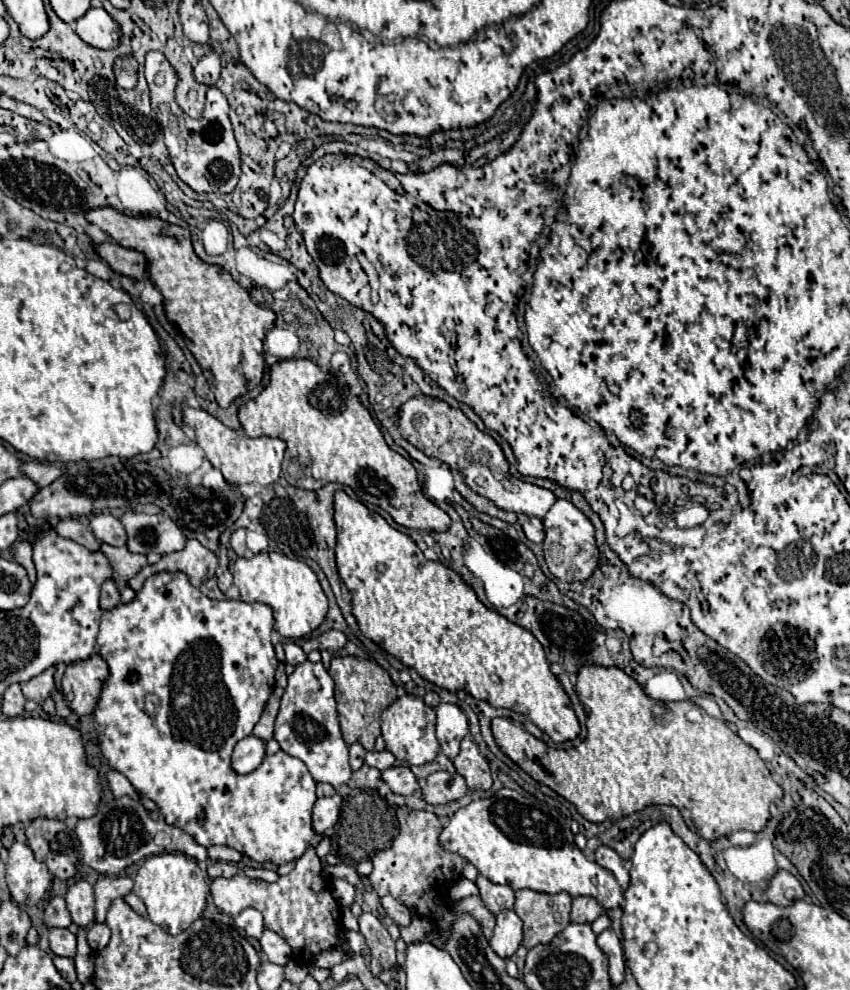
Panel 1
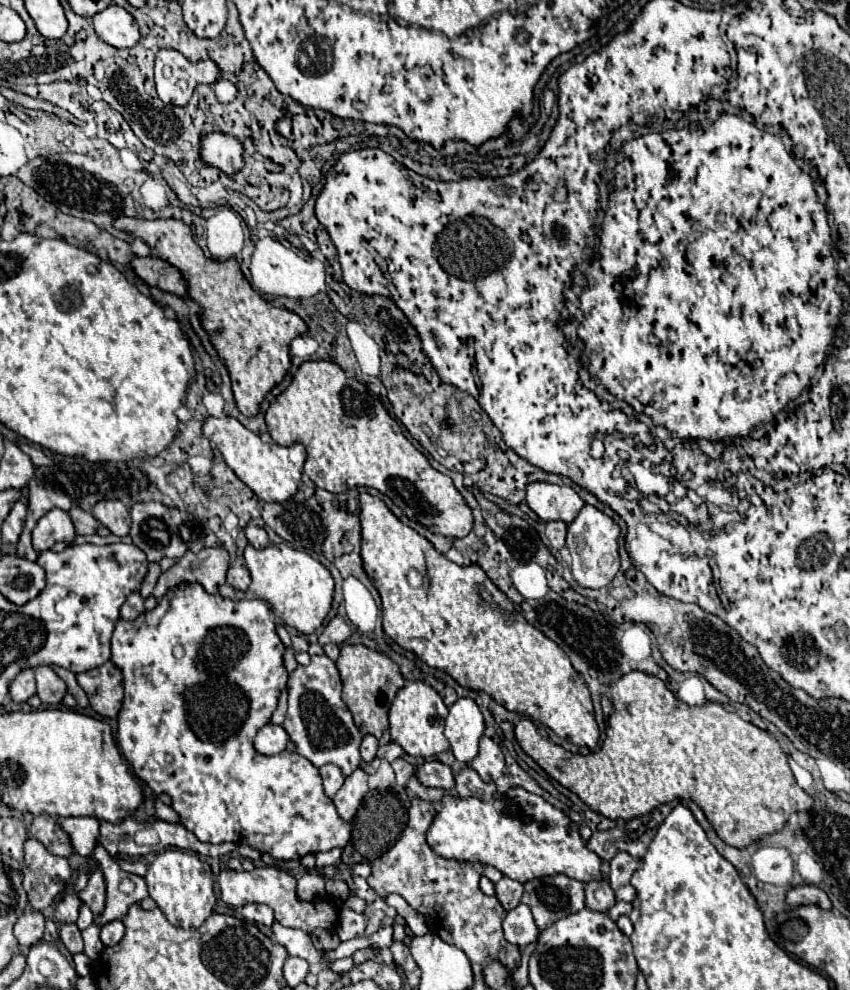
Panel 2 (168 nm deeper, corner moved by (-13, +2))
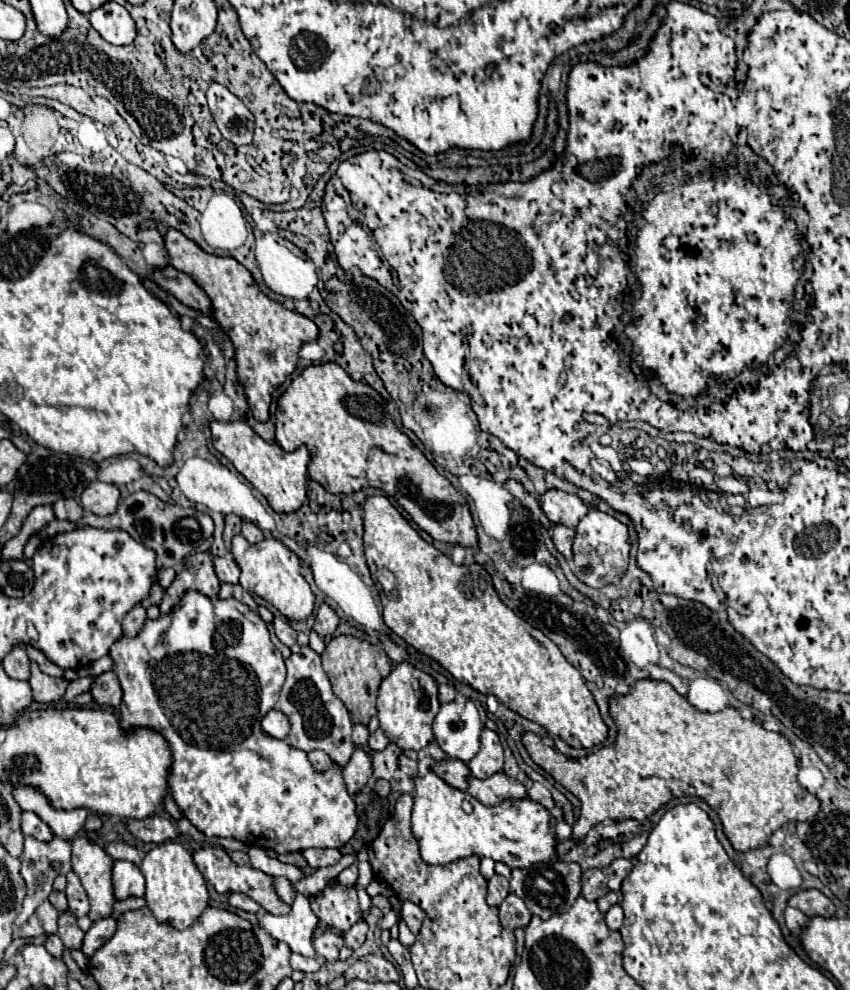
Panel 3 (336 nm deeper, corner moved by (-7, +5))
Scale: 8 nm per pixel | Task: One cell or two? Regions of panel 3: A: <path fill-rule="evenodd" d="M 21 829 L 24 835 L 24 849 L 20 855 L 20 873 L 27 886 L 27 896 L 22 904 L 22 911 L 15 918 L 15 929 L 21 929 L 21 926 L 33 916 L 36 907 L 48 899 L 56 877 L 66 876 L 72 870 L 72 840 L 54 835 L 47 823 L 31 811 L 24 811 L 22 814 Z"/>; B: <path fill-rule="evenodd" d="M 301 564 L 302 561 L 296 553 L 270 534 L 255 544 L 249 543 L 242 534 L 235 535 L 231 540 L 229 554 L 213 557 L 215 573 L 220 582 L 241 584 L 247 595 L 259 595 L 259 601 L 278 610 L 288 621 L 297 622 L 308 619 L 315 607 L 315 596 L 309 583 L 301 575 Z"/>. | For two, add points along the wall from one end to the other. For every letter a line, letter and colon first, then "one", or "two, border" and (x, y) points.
A: two, border (24, 836), (34, 836), (43, 841), (54, 836)
B: two, border (228, 554), (238, 566), (239, 583)

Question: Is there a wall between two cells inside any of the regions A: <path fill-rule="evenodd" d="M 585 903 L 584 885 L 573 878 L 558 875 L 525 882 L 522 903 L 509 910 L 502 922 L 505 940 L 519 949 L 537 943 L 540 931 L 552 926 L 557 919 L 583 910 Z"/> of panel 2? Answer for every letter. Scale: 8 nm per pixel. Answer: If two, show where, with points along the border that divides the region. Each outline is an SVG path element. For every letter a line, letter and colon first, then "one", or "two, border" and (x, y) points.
A: two, border (521, 903), (524, 903), (532, 913), (532, 918), (539, 931)

